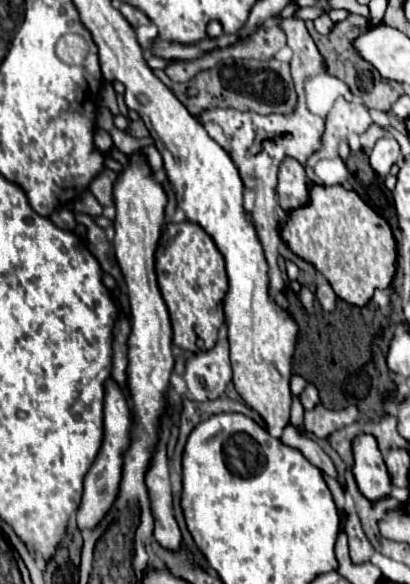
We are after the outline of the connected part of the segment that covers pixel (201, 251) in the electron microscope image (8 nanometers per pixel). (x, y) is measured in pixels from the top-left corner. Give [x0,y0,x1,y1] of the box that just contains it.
[156,223,228,353]

